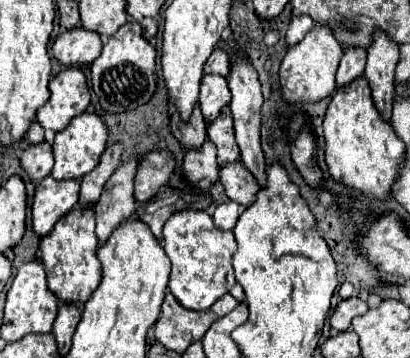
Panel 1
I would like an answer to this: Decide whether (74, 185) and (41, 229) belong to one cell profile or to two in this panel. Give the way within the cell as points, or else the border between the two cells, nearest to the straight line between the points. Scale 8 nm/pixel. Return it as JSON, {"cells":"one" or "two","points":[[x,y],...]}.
{"cells":"one","points":[[40,213]]}

